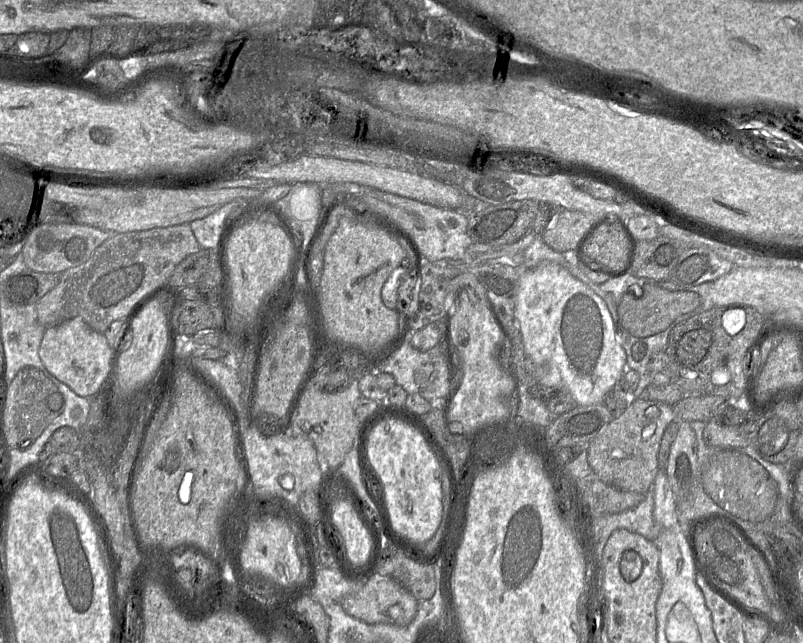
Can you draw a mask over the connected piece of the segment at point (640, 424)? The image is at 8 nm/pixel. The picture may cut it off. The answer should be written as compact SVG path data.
M646 398L633 399L627 408L616 415L587 446L588 463L604 482L621 490L645 494L651 489L658 472L658 451L666 427L675 421L673 405Z

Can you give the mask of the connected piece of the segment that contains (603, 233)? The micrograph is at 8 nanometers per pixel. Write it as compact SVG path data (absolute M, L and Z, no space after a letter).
M604 223L595 228L582 244L584 261L608 272L623 268L628 253L628 238L616 223Z

